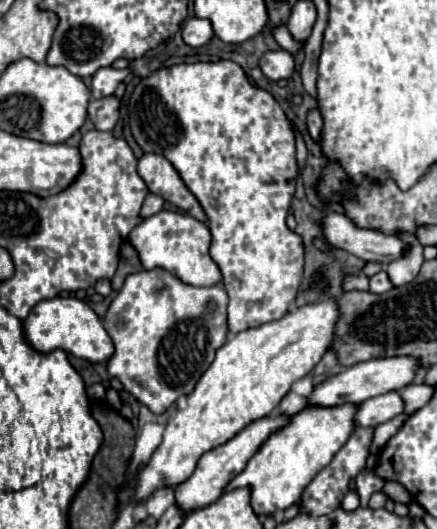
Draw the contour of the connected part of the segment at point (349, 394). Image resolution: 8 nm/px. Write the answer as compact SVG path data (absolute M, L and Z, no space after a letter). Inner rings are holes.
M410 356L376 358L376 360L354 364L350 368L344 368L340 374L330 376L324 382L316 384L312 394L308 396L308 406L322 406L322 408L332 408L332 406L342 406L342 404L356 404L358 406L372 396L406 388L414 378L416 368L418 368L418 364Z

